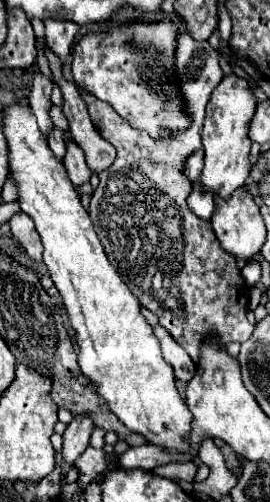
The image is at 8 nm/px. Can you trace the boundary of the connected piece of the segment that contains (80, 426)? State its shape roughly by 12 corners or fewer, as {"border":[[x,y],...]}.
{"border":[[86,415],[68,423],[62,459],[74,465],[86,451],[94,425]]}

